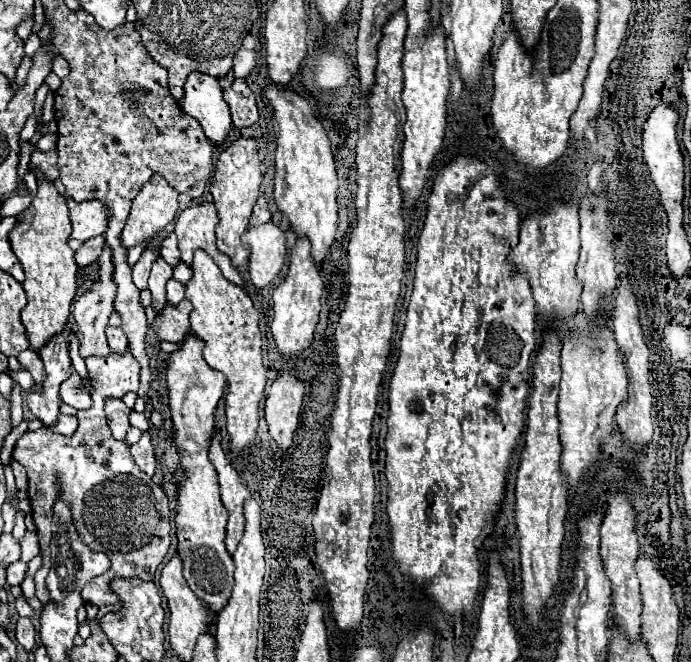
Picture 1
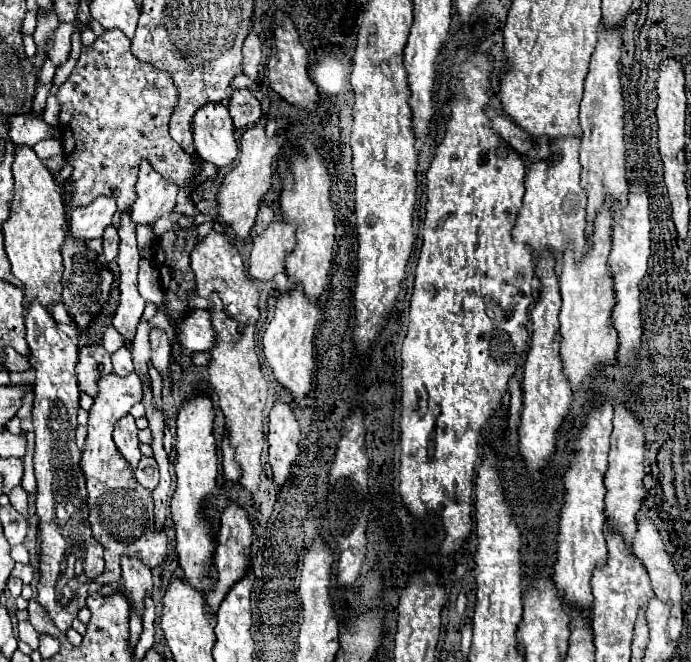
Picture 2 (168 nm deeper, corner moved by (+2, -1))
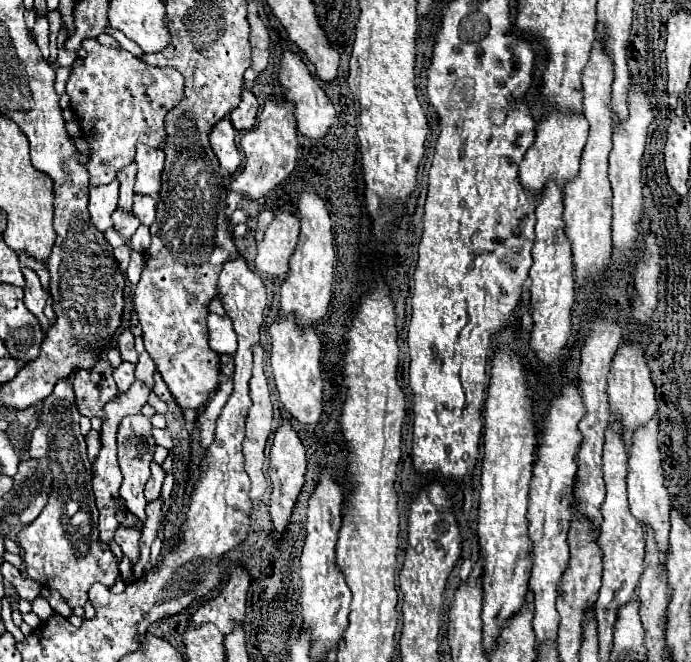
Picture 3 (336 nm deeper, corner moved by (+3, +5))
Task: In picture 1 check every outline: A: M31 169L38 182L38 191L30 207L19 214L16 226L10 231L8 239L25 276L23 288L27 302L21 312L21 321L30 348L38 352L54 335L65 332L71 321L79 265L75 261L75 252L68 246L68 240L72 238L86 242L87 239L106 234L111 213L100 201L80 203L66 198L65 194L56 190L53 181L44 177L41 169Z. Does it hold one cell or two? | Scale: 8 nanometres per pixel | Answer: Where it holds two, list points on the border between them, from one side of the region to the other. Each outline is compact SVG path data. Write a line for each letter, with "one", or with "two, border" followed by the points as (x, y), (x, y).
A: two, border (67, 198), (66, 206), (71, 226), (70, 238)

